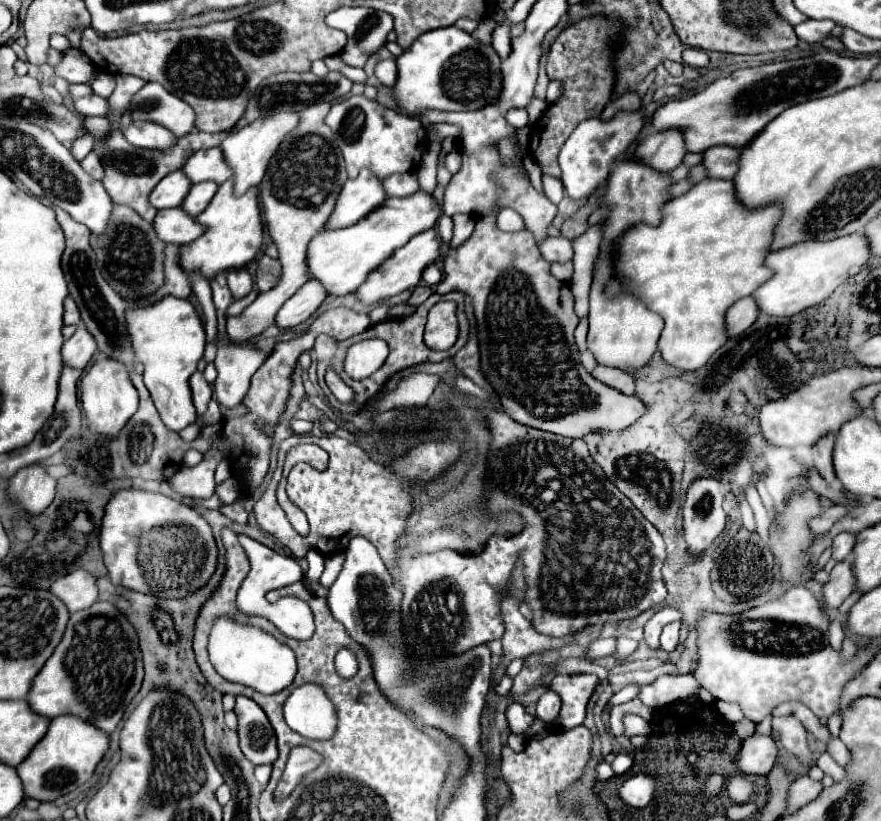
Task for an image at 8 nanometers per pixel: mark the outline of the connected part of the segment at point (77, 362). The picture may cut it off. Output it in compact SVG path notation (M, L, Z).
M78 325L76 333L68 341L64 341L64 347L62 347L64 361L76 369L86 369L94 353L96 353L96 341L84 325Z

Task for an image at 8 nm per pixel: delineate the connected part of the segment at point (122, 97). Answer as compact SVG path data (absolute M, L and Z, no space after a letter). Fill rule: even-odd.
M116 75L116 89L114 93L110 95L110 105L112 105L112 113L118 115L122 109L128 107L128 101L132 99L132 95L142 89L146 85L144 79L140 77L134 77L134 75Z

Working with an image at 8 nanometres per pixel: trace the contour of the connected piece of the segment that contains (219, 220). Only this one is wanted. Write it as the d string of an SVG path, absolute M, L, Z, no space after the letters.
M232 179L220 185L218 193L214 195L206 211L196 217L206 227L206 233L198 237L194 243L182 247L180 265L188 275L200 271L208 279L214 279L218 273L240 269L256 257L264 239L264 225L258 207L258 191L260 191L258 187L248 189L248 193L236 197L232 193Z

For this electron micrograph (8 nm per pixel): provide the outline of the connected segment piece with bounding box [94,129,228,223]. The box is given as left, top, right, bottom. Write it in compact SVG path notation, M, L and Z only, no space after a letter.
M112 129L110 135L102 141L94 143L94 151L100 155L100 161L104 165L104 189L108 191L108 195L112 197L114 203L118 205L128 205L130 209L134 209L140 217L144 217L148 223L154 221L156 217L156 209L150 205L148 195L152 193L152 189L156 187L156 183L160 183L168 173L178 171L180 167L184 167L184 163L192 157L192 153L200 151L200 149L212 149L216 145L220 145L220 141L224 141L224 137L228 137L228 131L224 133L202 133L202 131L194 131L186 137L180 137L176 141L176 145L168 151L168 153L160 153L160 151L148 151L148 149L138 149L134 145L130 145L120 129Z

